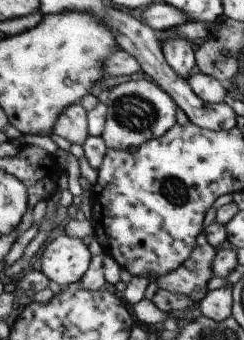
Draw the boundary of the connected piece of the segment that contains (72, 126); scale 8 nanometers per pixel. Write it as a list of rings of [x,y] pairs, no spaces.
[[[81,104],[70,105],[60,113],[56,124],[53,126],[52,133],[67,139],[69,143],[81,145],[89,136],[86,113]]]

